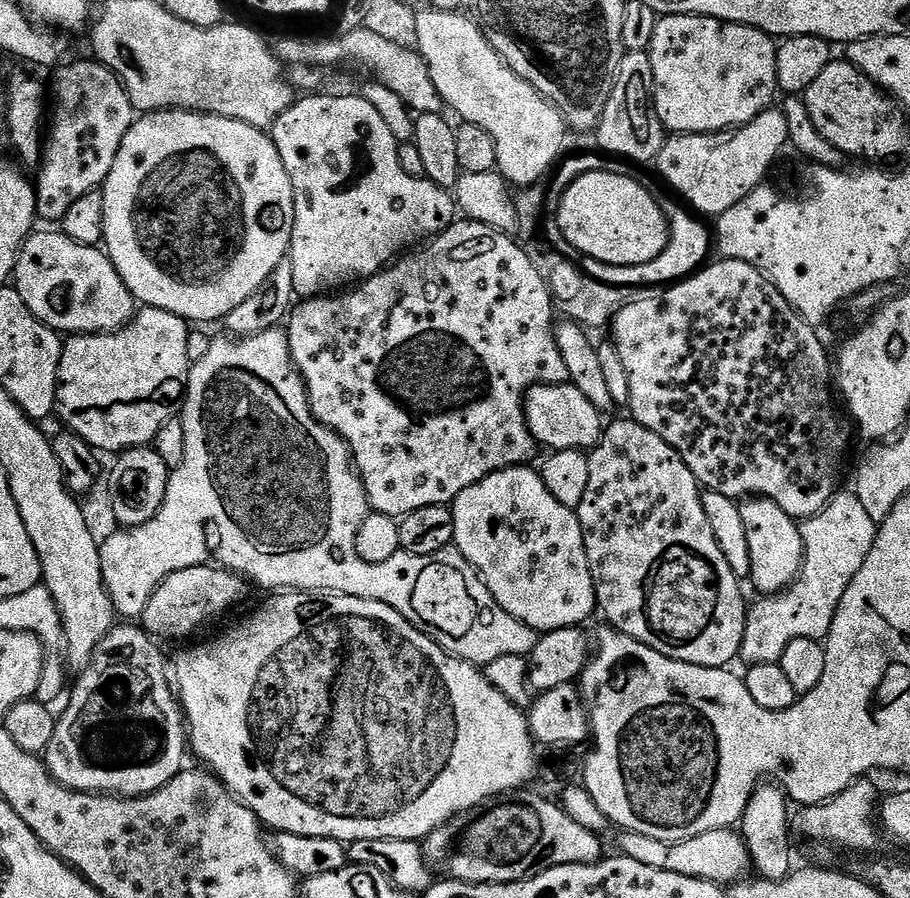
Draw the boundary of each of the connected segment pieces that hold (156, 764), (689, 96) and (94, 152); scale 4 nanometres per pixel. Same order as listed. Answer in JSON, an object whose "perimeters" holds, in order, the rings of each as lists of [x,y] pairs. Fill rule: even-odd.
{"perimeters":[[[[132,622],[117,623],[106,634],[106,638],[102,638],[102,642],[98,642],[98,646],[94,650],[94,654],[90,658],[86,667],[79,669],[76,685],[72,688],[72,697],[68,700],[68,705],[64,708],[64,713],[59,713],[56,729],[54,730],[54,738],[50,742],[47,752],[43,753],[42,759],[48,766],[48,772],[62,786],[73,788],[76,792],[94,792],[97,794],[107,794],[110,796],[118,796],[121,798],[135,798],[137,796],[148,796],[151,792],[156,792],[162,786],[166,786],[173,780],[178,773],[185,767],[184,755],[187,757],[190,752],[188,742],[188,730],[185,727],[184,710],[180,706],[179,699],[168,697],[167,688],[170,688],[170,672],[164,669],[164,656],[160,653],[160,648],[155,639],[144,630]],[[144,688],[148,688],[148,708],[149,712],[144,712]]],[[[660,16],[656,22],[650,55],[652,58],[652,82],[654,85],[654,107],[660,123],[672,134],[691,134],[693,132],[722,132],[738,128],[758,118],[765,110],[773,107],[772,99],[778,96],[776,83],[776,50],[778,44],[773,37],[749,24],[730,24],[726,20],[716,20],[712,16]]],[[[92,58],[72,63],[57,67],[52,88],[50,84],[50,127],[34,176],[36,215],[41,221],[59,222],[82,194],[103,185],[114,158],[118,158],[122,138],[134,123],[134,109],[124,83],[105,64]]]]}

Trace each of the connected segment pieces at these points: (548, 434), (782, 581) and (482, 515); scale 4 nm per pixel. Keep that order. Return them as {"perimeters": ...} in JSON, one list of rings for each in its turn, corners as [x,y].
{"perimeters":[[[[571,382],[566,384],[535,384],[534,387],[529,388],[524,396],[524,417],[528,423],[530,434],[535,438],[537,445],[544,447],[545,444],[552,452],[574,450],[575,448],[591,450],[600,441],[602,413]]],[[[763,498],[745,499],[740,504],[740,513],[742,526],[746,526],[746,542],[750,546],[750,583],[760,594],[782,592],[789,588],[804,569],[804,539],[800,533],[800,524],[790,514],[786,514],[782,506]]],[[[517,466],[490,474],[486,478],[482,478],[482,482],[470,486],[466,490],[462,490],[462,494],[456,496],[450,507],[452,517],[454,518],[455,548],[479,572],[481,580],[483,580],[485,586],[490,590],[494,602],[498,602],[498,606],[502,606],[502,610],[506,610],[506,614],[518,618],[518,622],[530,626],[537,634],[543,634],[545,632],[553,632],[559,628],[575,628],[583,625],[585,623],[583,620],[590,619],[592,612],[595,613],[597,611],[596,591],[594,590],[592,575],[590,574],[590,562],[586,558],[586,546],[582,538],[582,526],[576,517],[576,509],[562,506],[562,502],[558,502],[558,498],[554,498],[554,494],[550,494],[550,490],[546,490],[546,482],[541,478],[539,471],[535,467],[532,469],[532,466]]]]}

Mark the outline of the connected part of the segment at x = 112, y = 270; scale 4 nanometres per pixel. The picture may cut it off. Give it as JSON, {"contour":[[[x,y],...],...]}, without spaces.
{"contour":[[[40,232],[28,237],[20,248],[20,257],[16,259],[14,287],[22,294],[22,302],[30,306],[35,316],[61,334],[95,334],[97,332],[119,332],[134,315],[134,297],[124,284],[118,270],[112,265],[107,251],[99,247],[91,248],[74,242],[63,232]]]}

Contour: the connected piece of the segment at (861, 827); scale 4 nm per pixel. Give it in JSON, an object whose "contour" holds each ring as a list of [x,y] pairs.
{"contour":[[[861,778],[825,804],[805,807],[800,816],[801,834],[813,836],[814,839],[821,840],[824,844],[833,844],[836,848],[849,848],[852,852],[874,851],[880,844],[882,832],[878,827],[876,788],[870,781],[871,779]]]}

